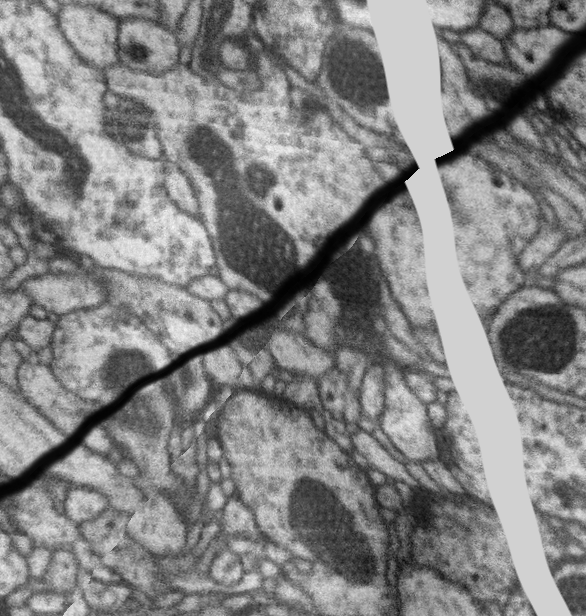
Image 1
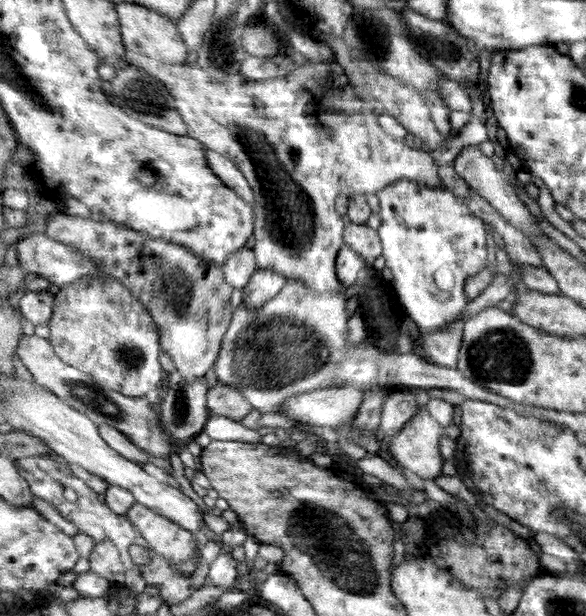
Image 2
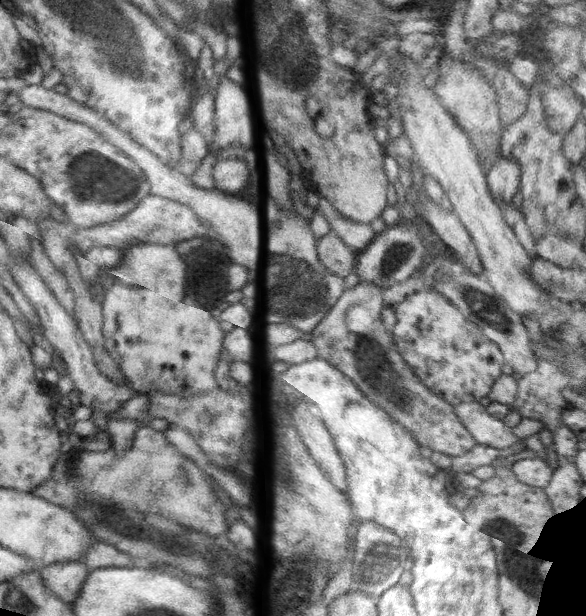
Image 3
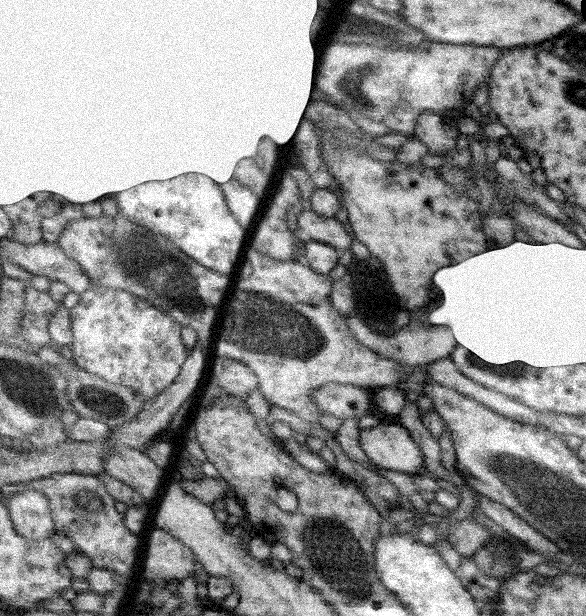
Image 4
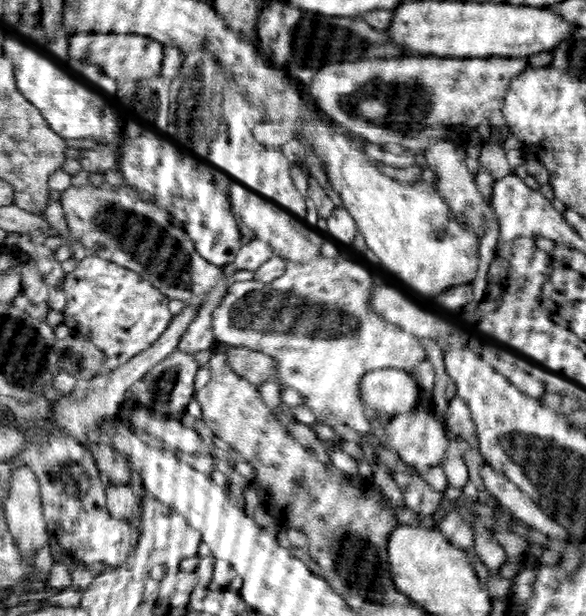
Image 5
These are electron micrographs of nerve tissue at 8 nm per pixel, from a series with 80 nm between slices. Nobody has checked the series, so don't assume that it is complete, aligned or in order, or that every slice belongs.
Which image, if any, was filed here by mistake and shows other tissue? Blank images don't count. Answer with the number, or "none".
none

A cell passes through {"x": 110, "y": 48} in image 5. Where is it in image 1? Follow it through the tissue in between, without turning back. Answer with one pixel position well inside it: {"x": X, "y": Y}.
{"x": 151, "y": 47}

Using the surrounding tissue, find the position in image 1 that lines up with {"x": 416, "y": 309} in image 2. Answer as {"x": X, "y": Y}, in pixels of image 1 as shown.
{"x": 401, "y": 288}

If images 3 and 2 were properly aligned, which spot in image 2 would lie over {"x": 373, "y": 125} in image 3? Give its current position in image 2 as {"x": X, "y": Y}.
{"x": 231, "y": 507}

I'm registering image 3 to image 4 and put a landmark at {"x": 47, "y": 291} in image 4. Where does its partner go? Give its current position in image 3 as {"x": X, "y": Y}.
{"x": 505, "y": 413}

